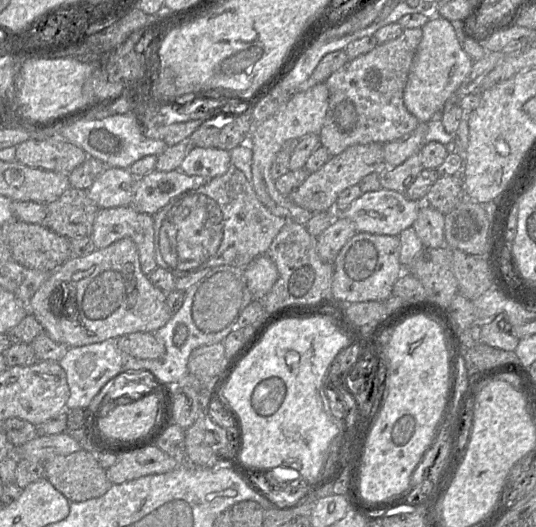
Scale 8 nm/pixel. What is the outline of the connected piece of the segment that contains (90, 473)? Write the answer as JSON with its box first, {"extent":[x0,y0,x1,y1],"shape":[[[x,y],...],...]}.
{"extent":[44,449,113,502],"shape":[[[81,449],[68,455],[57,455],[44,462],[45,477],[70,502],[81,502],[104,495],[113,485],[95,458],[94,452]]]}

